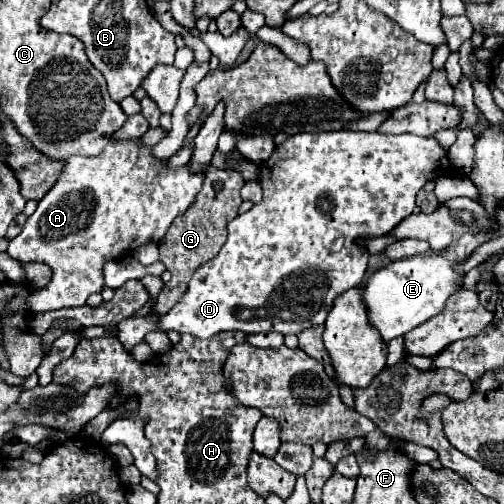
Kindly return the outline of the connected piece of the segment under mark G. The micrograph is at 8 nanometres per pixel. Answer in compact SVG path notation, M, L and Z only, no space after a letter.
M209 165L209 169L205 171L205 185L201 187L197 201L181 217L177 217L177 221L173 221L173 225L169 227L169 233L165 233L165 237L159 241L161 261L165 263L167 271L171 271L173 277L169 283L165 283L165 287L159 293L159 299L155 305L157 315L165 315L181 299L195 269L201 263L213 259L219 253L219 249L225 245L227 223L233 217L237 217L237 209L241 205L239 191L243 185L245 185L245 179L241 177L241 173L233 169L225 171Z

